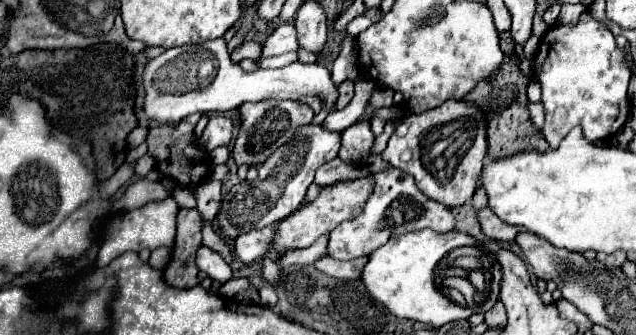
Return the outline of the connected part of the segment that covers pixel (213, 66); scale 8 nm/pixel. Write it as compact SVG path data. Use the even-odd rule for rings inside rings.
M223 39L207 41L201 45L173 47L159 57L147 61L143 69L145 103L143 113L147 119L157 123L179 123L193 113L213 113L237 109L245 101L263 99L303 99L315 95L325 103L329 113L337 111L339 91L331 79L331 73L321 63L289 63L281 69L257 69L251 73L241 71L237 63L231 61L227 45ZM191 53L191 55L185 55Z

